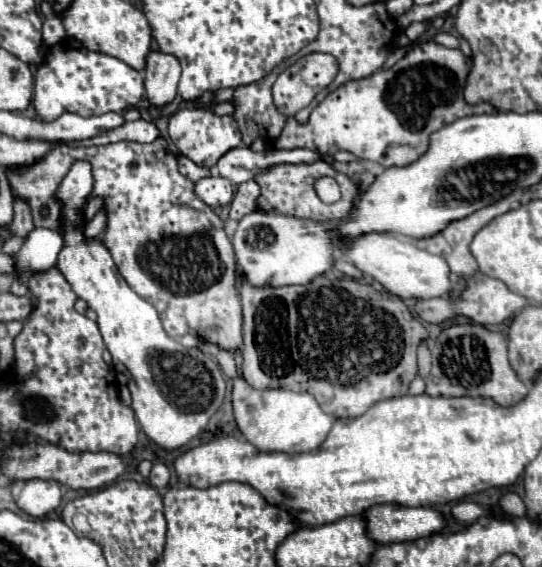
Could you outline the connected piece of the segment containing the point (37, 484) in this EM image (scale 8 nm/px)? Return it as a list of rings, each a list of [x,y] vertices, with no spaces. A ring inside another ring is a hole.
[[[29,479],[21,491],[17,505],[31,517],[45,517],[61,503],[61,485],[57,481]]]

